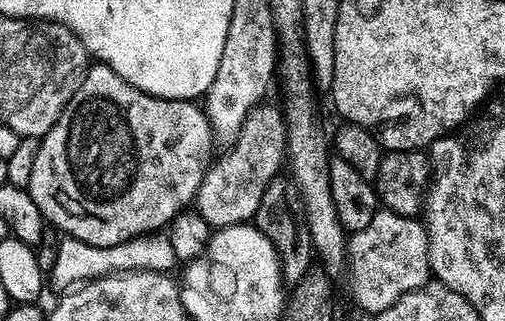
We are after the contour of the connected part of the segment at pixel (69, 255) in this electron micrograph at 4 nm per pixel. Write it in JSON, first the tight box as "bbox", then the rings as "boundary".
{"bbox":[48,236,176,292],"boundary":[[[62,236],[59,239],[57,239],[54,251],[54,263],[48,271],[49,285],[51,282],[58,289],[58,292],[69,291],[83,282],[89,282],[91,278],[105,278],[107,274],[117,274],[123,270],[160,270],[170,272],[173,271],[173,266],[176,266],[172,244],[169,237],[166,236],[129,238],[126,242],[121,242],[108,248],[84,244],[80,240],[69,236]]]}

